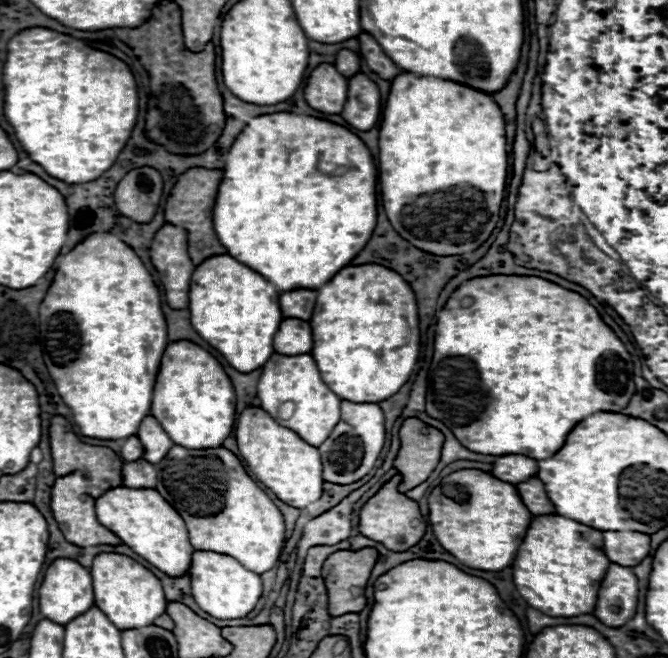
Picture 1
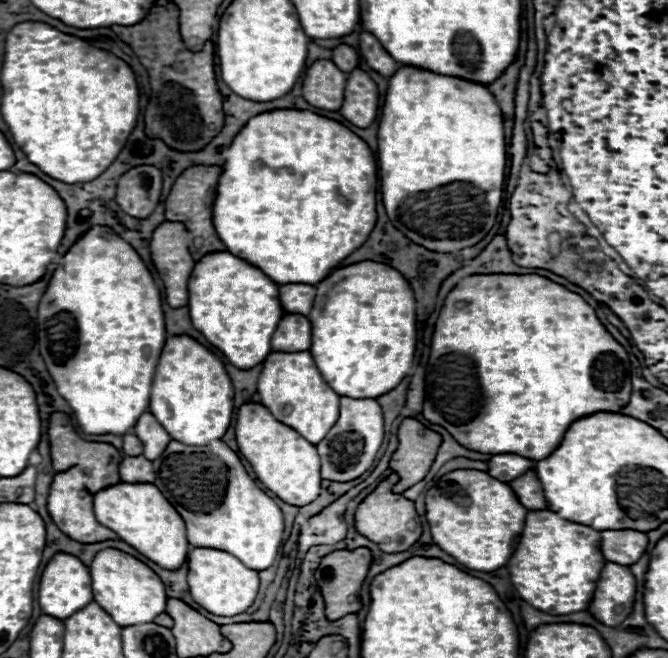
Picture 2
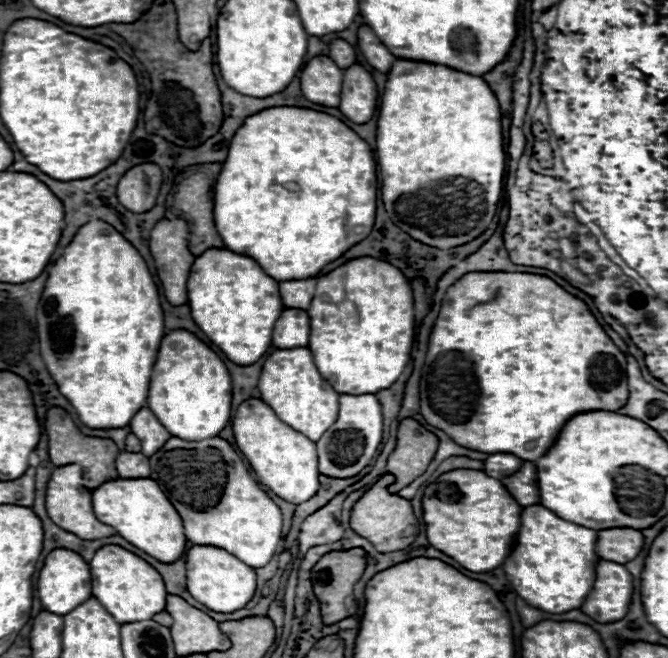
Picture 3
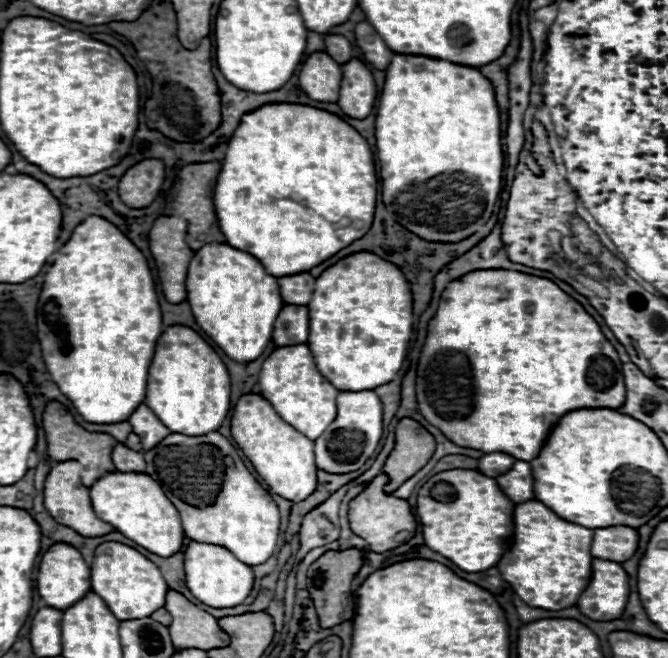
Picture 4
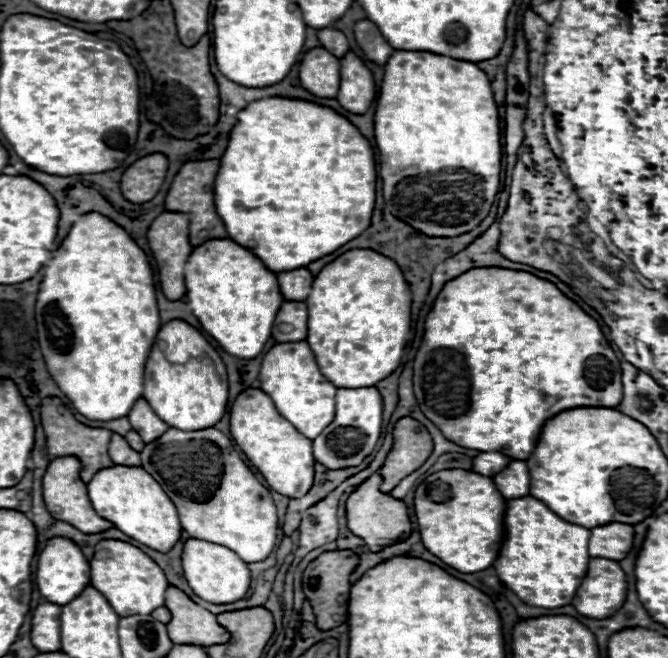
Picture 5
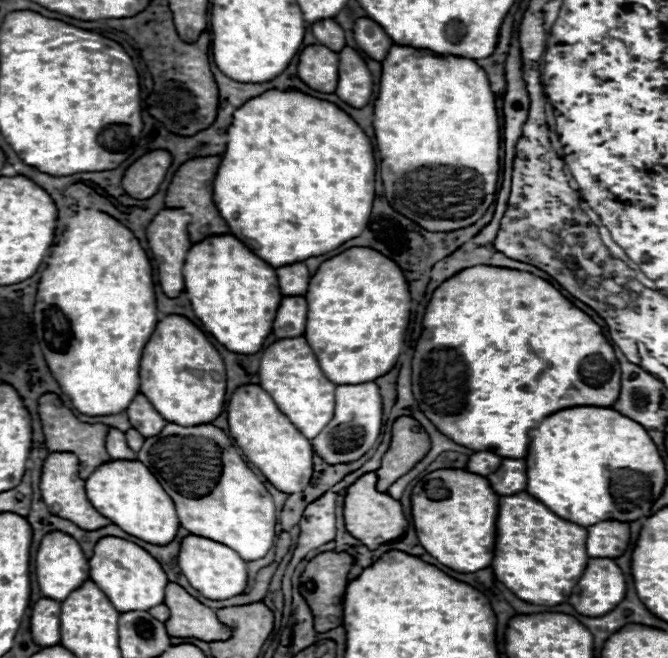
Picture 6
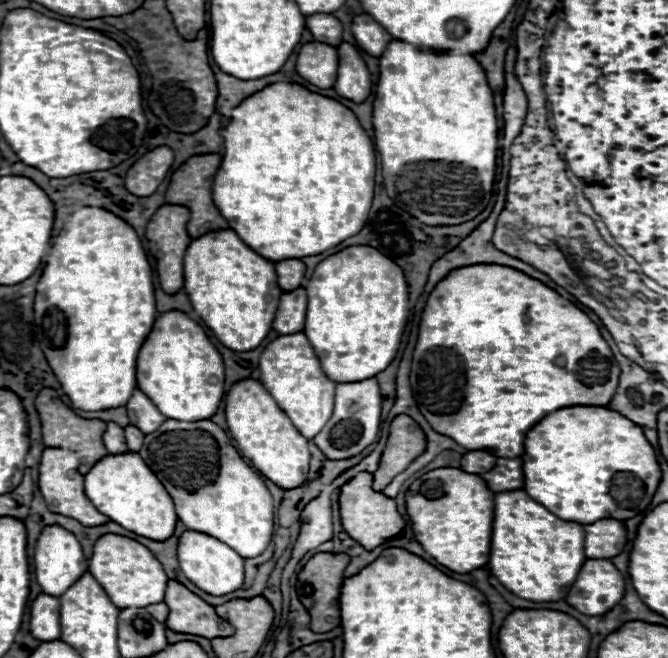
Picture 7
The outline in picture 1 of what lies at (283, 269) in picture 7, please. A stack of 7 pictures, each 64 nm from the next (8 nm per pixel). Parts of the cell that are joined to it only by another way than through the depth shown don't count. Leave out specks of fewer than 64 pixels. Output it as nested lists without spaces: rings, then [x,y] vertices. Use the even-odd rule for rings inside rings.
[[[290,290],[280,292],[282,316],[296,316],[300,320],[310,320],[316,304],[316,292],[312,290]]]

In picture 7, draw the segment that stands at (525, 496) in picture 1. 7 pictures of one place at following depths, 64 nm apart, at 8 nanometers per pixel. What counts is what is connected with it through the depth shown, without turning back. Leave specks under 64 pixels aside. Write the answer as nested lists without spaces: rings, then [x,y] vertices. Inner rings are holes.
[[[498,458],[496,466],[482,476],[492,492],[510,492],[524,486],[522,458]]]

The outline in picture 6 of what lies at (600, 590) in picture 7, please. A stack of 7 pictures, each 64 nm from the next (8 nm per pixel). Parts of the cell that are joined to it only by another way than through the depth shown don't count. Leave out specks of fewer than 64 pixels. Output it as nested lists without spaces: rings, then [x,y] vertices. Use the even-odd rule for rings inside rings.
[[[588,560],[582,578],[570,594],[570,604],[584,616],[604,616],[622,602],[624,594],[624,572],[614,560]]]

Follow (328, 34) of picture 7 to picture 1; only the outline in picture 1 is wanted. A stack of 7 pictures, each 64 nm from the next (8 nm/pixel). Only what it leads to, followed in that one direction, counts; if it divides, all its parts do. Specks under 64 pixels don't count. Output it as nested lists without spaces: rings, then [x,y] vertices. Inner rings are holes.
[[[340,50],[338,56],[336,56],[336,68],[342,76],[346,78],[352,78],[354,74],[360,72],[360,58],[358,54],[350,52],[350,50]]]

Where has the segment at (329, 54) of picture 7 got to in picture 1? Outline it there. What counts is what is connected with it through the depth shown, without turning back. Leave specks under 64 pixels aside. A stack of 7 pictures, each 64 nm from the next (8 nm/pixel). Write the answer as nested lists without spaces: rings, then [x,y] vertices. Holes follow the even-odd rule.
[[[320,64],[312,70],[304,88],[306,102],[322,114],[340,114],[346,104],[348,78],[344,78],[332,64]]]

